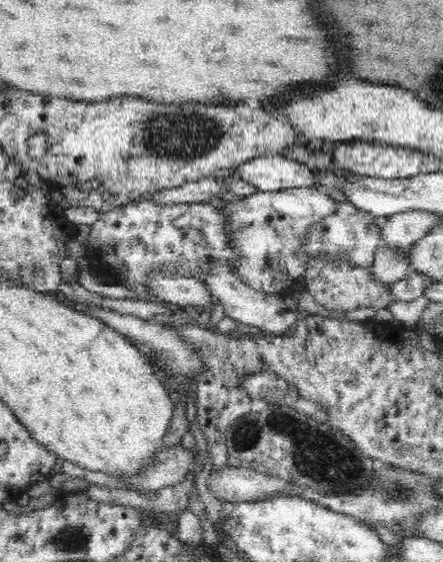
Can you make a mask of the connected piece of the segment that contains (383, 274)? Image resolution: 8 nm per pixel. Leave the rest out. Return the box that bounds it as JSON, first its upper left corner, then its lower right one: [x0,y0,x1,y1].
[369,240,416,283]

